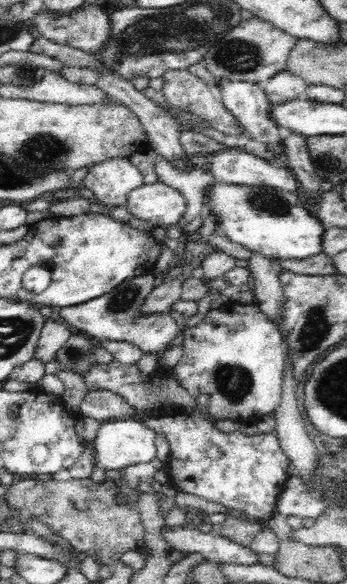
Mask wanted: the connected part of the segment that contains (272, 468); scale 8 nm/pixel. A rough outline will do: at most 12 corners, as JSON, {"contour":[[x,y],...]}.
{"contour":[[196,411],[143,423],[167,436],[184,491],[257,523],[291,468],[275,430],[225,433]]}

